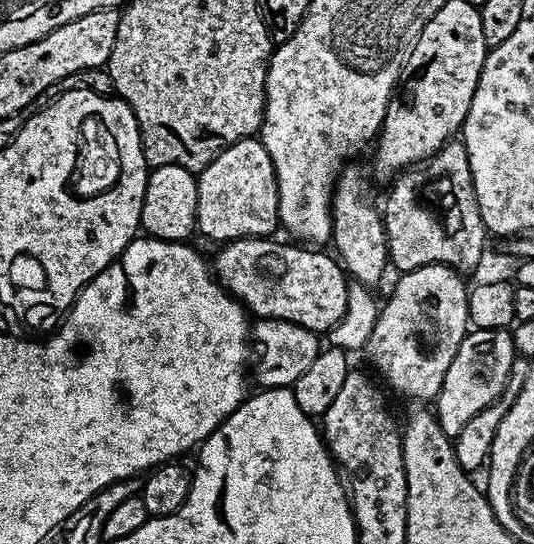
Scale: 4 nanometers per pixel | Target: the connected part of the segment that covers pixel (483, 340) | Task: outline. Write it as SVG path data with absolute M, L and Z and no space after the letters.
M506 328L468 330L458 346L457 356L453 357L453 362L445 373L442 389L435 398L436 419L448 438L453 439L470 417L488 407L504 391L515 356L512 337Z

